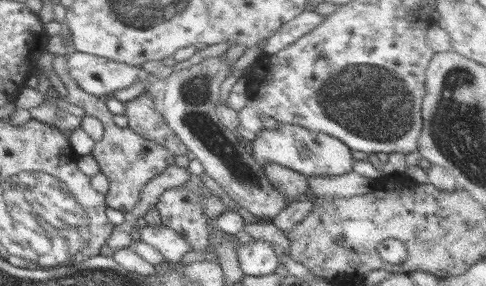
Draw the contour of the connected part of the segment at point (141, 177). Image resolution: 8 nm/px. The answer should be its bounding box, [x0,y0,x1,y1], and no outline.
[52,55,173,213]

